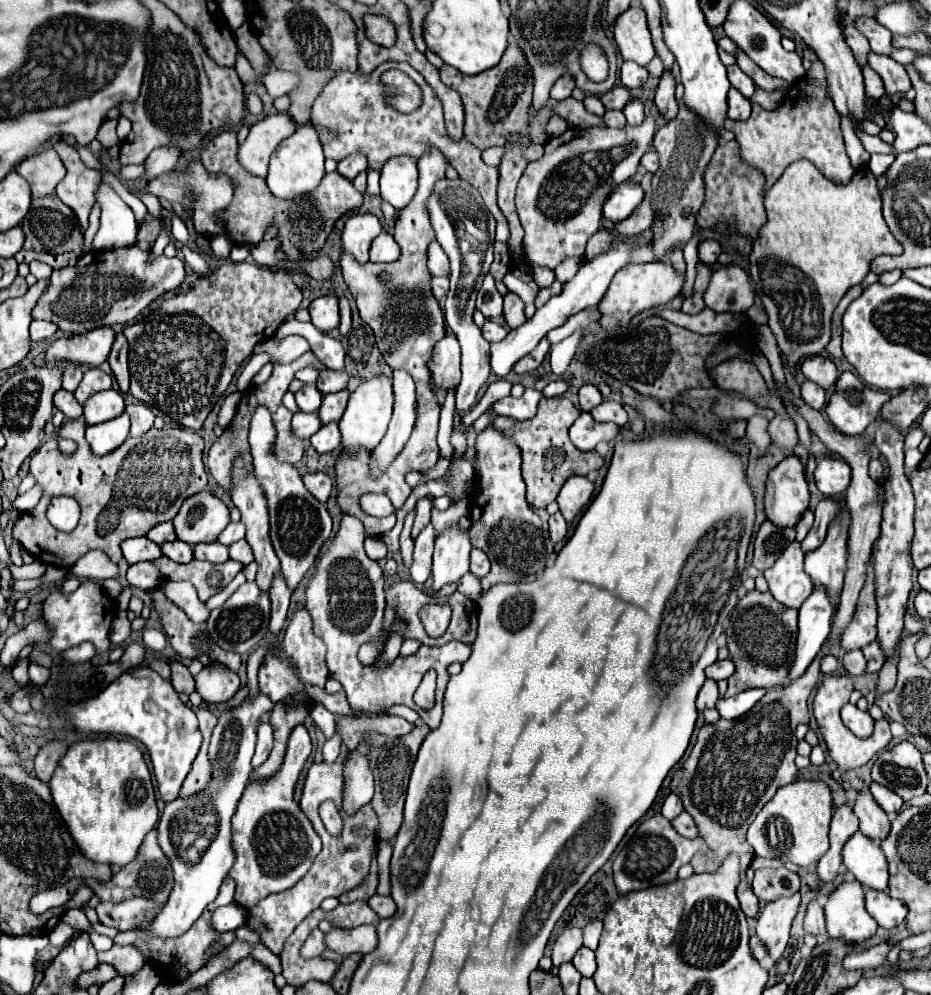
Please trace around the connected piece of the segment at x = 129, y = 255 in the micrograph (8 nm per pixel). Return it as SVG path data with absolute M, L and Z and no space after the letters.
M135 245L133 247L125 247L125 249L117 249L115 253L97 253L97 251L91 251L91 253L85 253L77 259L77 265L73 267L63 267L59 271L55 271L49 279L49 287L43 291L43 295L39 297L37 305L33 307L31 315L33 319L43 319L43 321L51 321L55 325L59 325L61 331L67 331L67 333L85 333L89 329L95 329L95 327L103 327L103 325L129 325L133 321L137 321L139 313L143 309L149 307L149 303L153 299L157 299L159 295L167 293L167 291L173 291L177 287L181 287L185 283L185 265L181 259L173 257L173 259L167 259L165 255L153 259L153 263L149 265L147 263L149 259L149 253L137 249Z

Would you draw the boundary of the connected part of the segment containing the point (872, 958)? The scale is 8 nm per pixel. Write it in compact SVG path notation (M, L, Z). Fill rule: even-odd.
M881 943L881 945L875 945L867 951L861 951L861 953L849 953L845 955L843 959L843 967L849 971L849 969L861 969L861 971L869 971L869 969L877 969L885 963L885 957L889 953L893 945L889 943Z

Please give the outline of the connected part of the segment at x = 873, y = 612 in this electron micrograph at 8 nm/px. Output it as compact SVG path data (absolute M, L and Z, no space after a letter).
M873 555L865 573L865 585L859 595L857 613L841 633L841 647L845 651L863 649L877 639L877 603L875 603L875 577L873 577Z

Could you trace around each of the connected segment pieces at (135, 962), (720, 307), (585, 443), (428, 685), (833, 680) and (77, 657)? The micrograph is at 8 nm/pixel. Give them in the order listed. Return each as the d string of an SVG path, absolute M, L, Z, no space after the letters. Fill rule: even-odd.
M113 945L109 951L99 953L99 961L113 965L119 975L133 975L145 965L145 957L141 957L141 953L137 953L133 945Z
M727 265L713 273L705 291L705 303L715 313L747 311L755 301L755 291L747 273L739 265Z
M581 413L569 429L569 437L579 451L593 451L601 441L613 441L621 429L613 423L597 423L589 413Z
M429 671L421 685L415 691L415 703L423 709L431 709L435 705L435 671Z
M825 675L817 693L815 693L815 699L813 699L813 715L815 715L815 721L819 725L819 731L823 735L823 741L827 745L827 751L831 755L831 759L839 765L839 769L843 771L851 771L851 769L857 769L861 765L865 765L875 753L883 751L889 741L891 741L891 731L889 731L889 723L887 719L881 719L875 723L875 735L867 737L867 739L859 739L859 737L853 737L853 733L849 733L849 729L843 725L840 717L840 710L842 706L849 703L851 693L853 691L853 681L851 677L845 677L845 675Z
M81 643L81 645L65 651L63 659L69 663L83 663L83 661L89 661L93 655L97 655L95 645L93 643Z

